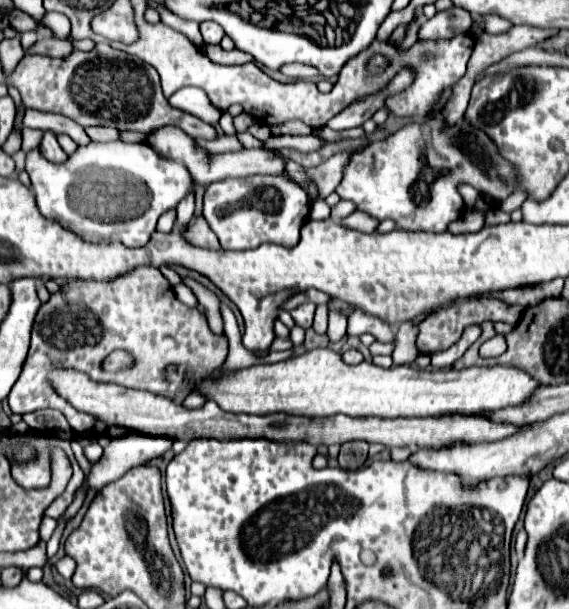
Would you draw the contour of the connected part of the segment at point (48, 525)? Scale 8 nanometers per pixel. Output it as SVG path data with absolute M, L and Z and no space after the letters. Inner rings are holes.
M44 518L44 520L42 520L42 524L40 524L40 540L48 542L48 540L50 540L50 536L54 534L56 526L58 526L58 522L56 522L56 520L52 520L52 518Z

